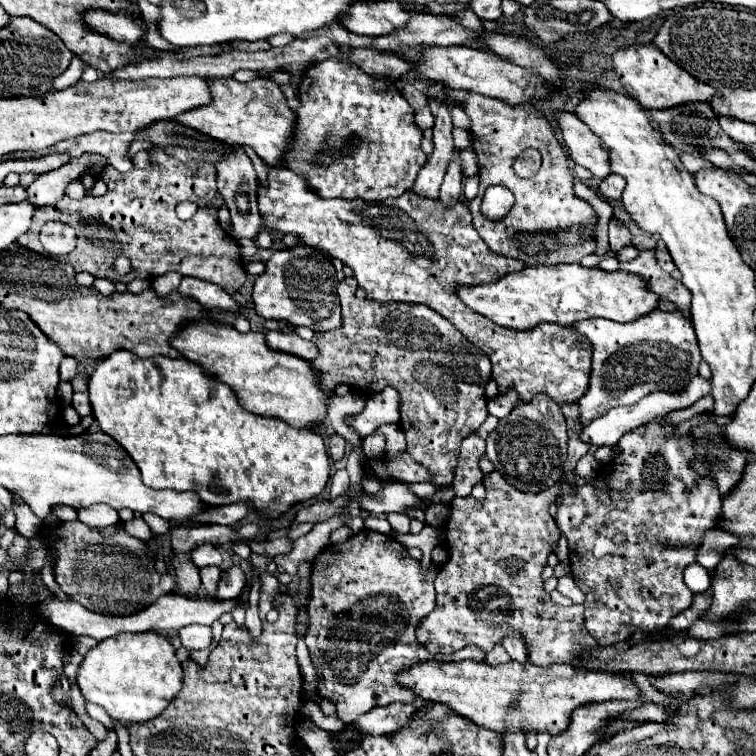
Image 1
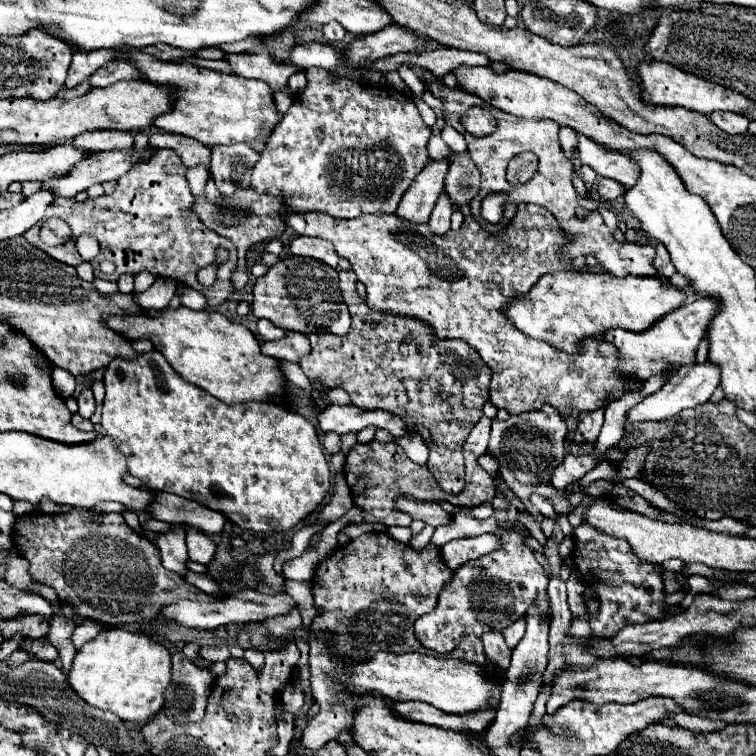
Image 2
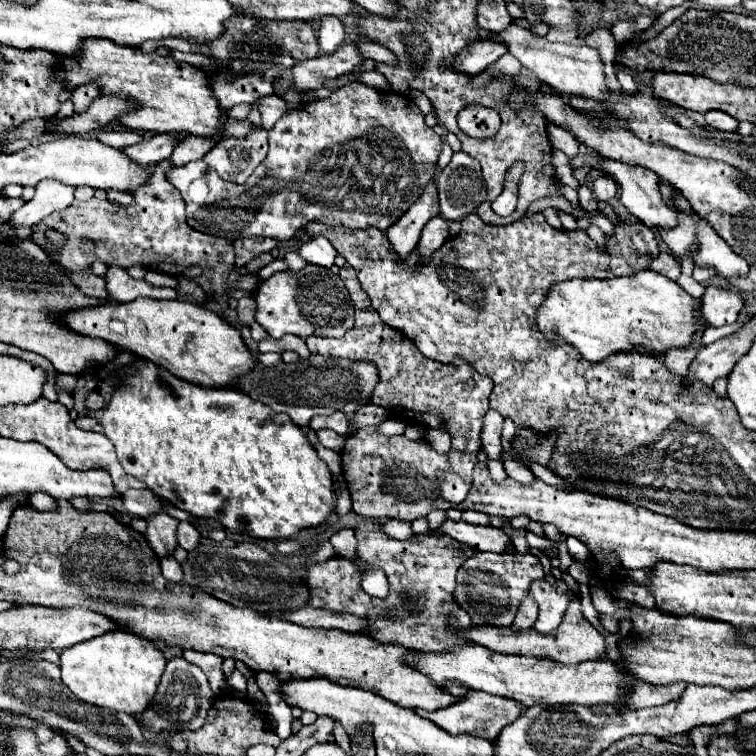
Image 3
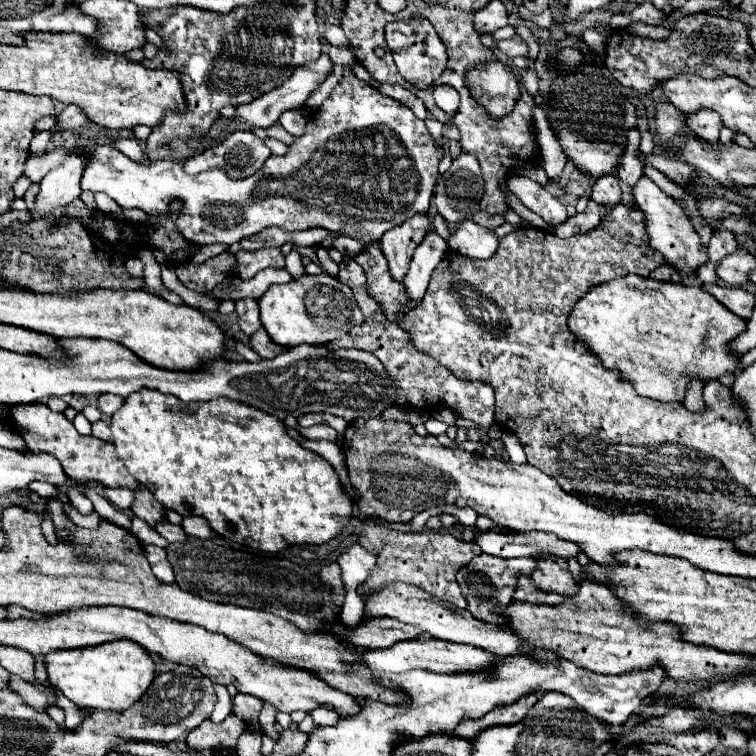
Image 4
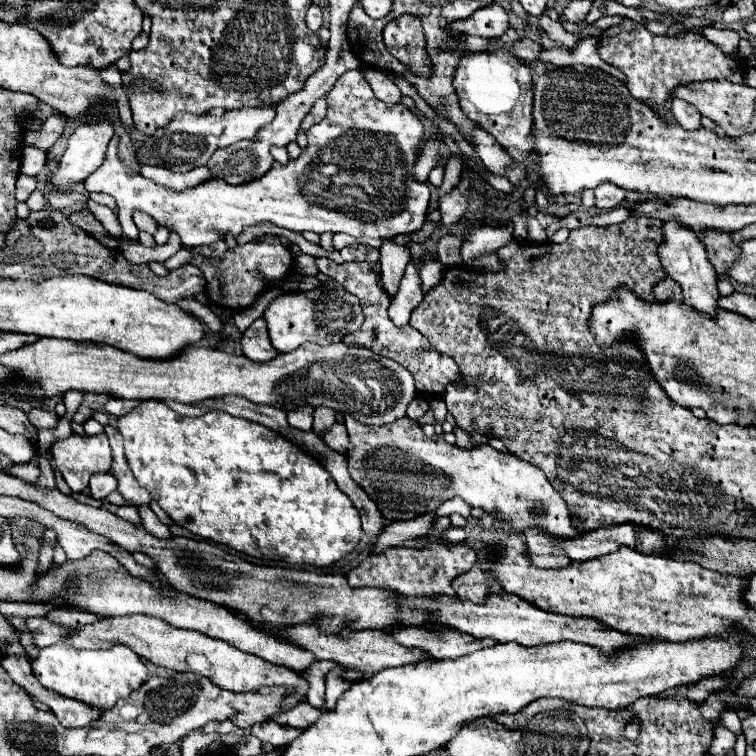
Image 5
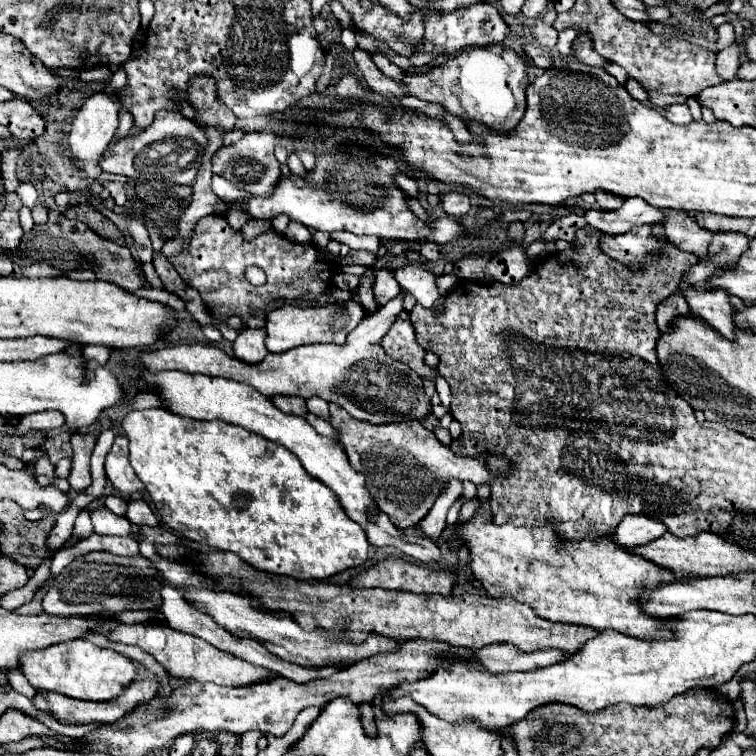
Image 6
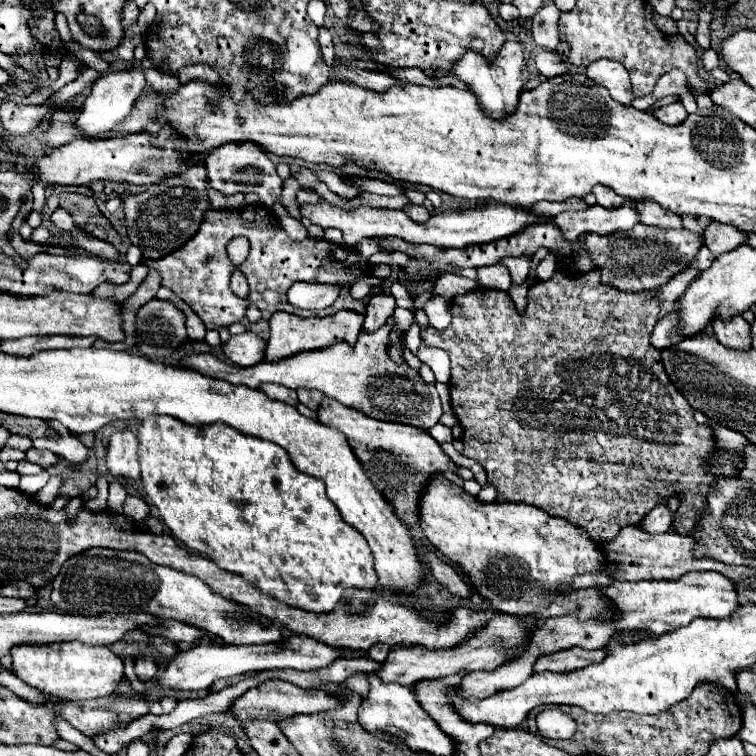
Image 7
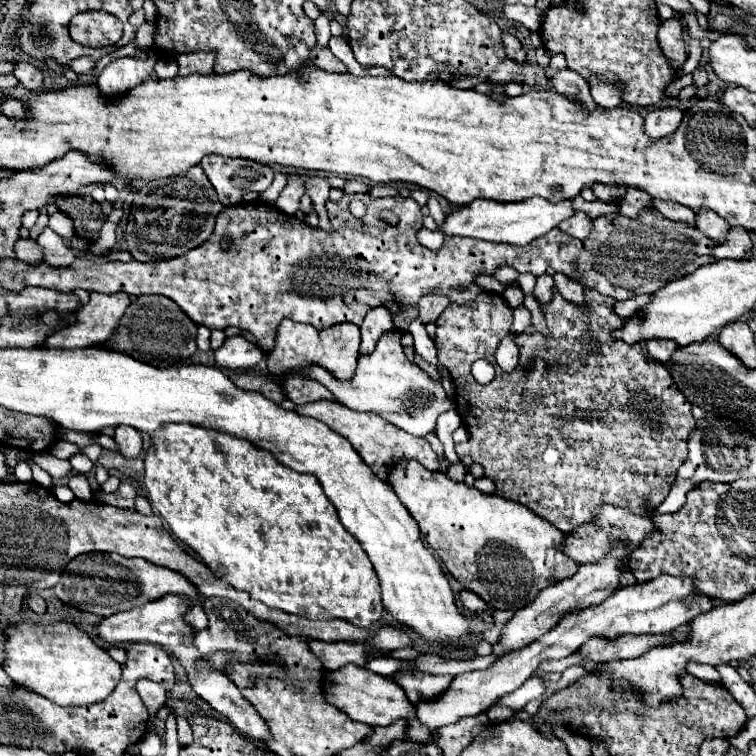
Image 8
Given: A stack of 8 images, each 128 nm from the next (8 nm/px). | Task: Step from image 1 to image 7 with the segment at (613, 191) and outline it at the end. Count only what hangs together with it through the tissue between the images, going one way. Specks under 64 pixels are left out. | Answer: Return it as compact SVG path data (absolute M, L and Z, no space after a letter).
M596 186L592 192L594 192L594 196L596 196L598 204L600 204L600 206L604 206L604 208L608 208L608 210L618 208L620 204L624 204L624 202L626 202L622 196L618 196L616 192L612 192L610 188L604 188L604 186Z

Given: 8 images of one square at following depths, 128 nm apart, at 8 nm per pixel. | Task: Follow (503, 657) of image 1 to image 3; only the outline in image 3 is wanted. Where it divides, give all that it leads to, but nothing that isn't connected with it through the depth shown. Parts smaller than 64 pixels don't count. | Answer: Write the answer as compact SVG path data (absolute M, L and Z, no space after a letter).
M564 574L564 582L568 584L568 590L572 592L568 610L564 614L564 620L552 636L540 636L536 632L516 632L512 626L508 628L496 628L496 626L472 626L468 632L468 640L474 640L476 644L500 652L500 654L524 654L524 656L536 656L536 658L550 658L560 664L580 664L586 660L600 660L606 658L606 638L586 620L582 614L582 596L580 596L580 584L570 576Z

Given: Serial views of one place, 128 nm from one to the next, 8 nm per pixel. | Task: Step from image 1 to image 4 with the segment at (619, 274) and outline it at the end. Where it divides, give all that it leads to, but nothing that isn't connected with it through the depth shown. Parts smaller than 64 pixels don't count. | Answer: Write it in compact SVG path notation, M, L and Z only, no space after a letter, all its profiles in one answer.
M628 274L590 288L574 304L568 328L606 370L618 370L640 396L682 402L690 376L716 380L736 370L736 360L724 352L724 344L740 334L744 318L728 312L700 286Z

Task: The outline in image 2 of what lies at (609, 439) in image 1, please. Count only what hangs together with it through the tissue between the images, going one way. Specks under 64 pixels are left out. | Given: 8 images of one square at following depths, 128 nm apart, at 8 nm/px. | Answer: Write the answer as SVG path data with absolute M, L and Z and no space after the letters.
M694 364L692 368L680 368L668 384L664 384L658 392L646 396L642 402L638 402L634 408L626 414L626 424L640 424L640 422L660 422L666 418L672 418L680 414L684 408L696 408L712 396L720 382L720 372L716 372L714 364Z

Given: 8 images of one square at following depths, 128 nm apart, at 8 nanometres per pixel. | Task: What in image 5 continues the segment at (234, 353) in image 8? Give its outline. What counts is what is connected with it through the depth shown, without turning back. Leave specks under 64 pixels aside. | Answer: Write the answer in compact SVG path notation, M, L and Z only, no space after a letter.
M262 318L254 320L252 326L242 336L242 352L254 362L268 362L278 356L278 350L270 344L266 324Z

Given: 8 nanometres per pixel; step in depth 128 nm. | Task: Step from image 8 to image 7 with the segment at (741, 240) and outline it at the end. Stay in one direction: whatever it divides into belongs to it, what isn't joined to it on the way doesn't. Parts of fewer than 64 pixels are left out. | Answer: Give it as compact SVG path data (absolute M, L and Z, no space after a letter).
M700 248L700 250L696 252L696 256L688 262L688 266L696 266L696 268L700 268L700 270L706 270L706 268L710 268L712 262L714 262L714 256L710 254L710 250L708 250L708 248Z

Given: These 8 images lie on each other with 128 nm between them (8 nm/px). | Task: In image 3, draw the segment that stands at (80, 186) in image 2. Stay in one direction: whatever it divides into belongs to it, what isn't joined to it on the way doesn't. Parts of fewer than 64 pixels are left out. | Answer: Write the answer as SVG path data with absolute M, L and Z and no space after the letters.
M154 134L152 140L146 140L146 142L128 146L122 152L130 160L136 160L136 164L150 166L150 164L156 164L156 162L160 162L164 158L170 158L172 148L174 148L176 140L180 140L180 138L184 138L184 136L176 136L176 134Z

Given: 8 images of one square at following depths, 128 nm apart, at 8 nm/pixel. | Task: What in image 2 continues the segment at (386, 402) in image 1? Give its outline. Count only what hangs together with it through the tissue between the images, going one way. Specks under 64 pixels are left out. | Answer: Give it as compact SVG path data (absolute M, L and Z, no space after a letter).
M332 404L318 416L318 422L324 432L336 432L340 436L348 432L360 432L364 428L388 430L397 438L408 434L405 424L396 414L390 414L386 410L362 410L354 404L348 406Z

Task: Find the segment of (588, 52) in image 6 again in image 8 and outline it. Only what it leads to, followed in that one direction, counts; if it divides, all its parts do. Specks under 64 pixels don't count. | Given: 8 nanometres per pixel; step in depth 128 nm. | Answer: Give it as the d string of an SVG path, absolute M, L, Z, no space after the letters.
M590 76L590 92L596 104L600 106L624 106L624 88L620 82L608 82L604 76Z

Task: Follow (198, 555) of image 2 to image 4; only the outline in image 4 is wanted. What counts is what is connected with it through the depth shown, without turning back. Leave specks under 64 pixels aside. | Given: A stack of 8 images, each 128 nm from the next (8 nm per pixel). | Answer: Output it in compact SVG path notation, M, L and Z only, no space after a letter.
M160 522L156 532L160 536L164 536L168 542L184 542L188 538L182 526L176 526L176 524L170 524L170 522Z

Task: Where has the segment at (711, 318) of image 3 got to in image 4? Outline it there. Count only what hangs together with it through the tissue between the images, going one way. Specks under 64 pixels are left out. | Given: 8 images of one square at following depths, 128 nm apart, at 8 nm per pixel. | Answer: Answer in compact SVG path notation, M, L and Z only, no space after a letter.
M702 284L702 288L706 292L710 292L720 304L724 304L736 316L748 320L748 316L752 314L754 296L750 292L746 292L742 288L726 288L726 286L718 286L718 284Z

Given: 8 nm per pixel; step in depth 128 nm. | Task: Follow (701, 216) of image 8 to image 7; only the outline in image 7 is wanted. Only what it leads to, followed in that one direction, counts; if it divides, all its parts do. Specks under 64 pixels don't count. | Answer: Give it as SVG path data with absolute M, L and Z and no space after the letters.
M712 222L706 232L704 232L704 244L710 248L712 256L720 256L736 246L740 246L742 242L746 242L746 234L740 232L736 226L732 224L720 224L720 222Z

